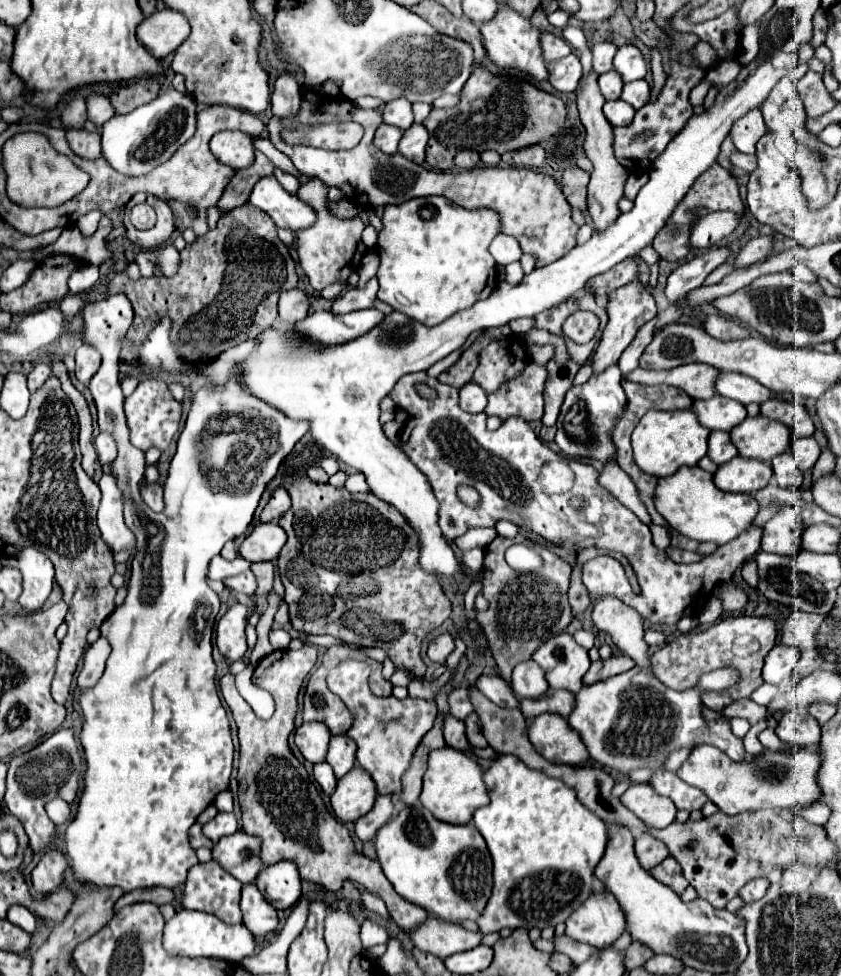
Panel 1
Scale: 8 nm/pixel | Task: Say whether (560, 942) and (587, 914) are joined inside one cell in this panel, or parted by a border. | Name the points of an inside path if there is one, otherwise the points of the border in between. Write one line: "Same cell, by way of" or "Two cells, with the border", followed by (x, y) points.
Two cells, with the border (565, 934), (573, 938), (573, 940), (577, 940), (577, 942), (582, 942), (583, 944), (594, 946), (598, 949)

